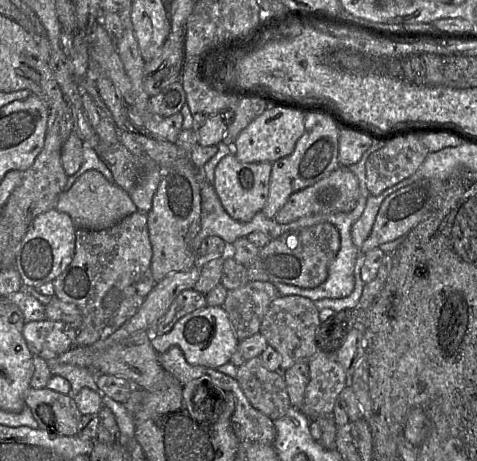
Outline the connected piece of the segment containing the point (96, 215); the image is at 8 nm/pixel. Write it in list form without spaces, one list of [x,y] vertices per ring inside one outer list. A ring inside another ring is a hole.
[[[89,170],[81,175],[68,191],[61,194],[55,208],[68,214],[77,229],[92,231],[108,229],[138,211],[129,193],[109,182],[96,170]]]

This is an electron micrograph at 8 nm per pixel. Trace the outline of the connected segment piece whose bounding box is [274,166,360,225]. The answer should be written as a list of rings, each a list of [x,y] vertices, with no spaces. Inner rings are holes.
[[[339,166],[327,177],[290,195],[285,205],[274,217],[274,220],[279,225],[285,225],[309,215],[347,213],[354,209],[359,196],[359,183],[356,176],[348,167]]]

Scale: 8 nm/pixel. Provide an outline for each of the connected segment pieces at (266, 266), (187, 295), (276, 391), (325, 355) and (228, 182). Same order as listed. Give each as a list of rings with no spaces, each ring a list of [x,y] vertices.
[[[330,223],[288,231],[260,248],[256,258],[246,268],[249,282],[262,281],[294,285],[304,289],[315,288],[327,279],[329,264],[339,248],[339,232]]]
[[[188,289],[181,292],[173,301],[166,314],[155,325],[155,333],[166,334],[185,315],[207,306],[204,294]]]
[[[260,356],[237,367],[235,379],[251,405],[273,421],[292,407],[282,372],[268,370]]]
[[[319,350],[308,363],[309,383],[300,411],[314,420],[332,415],[342,390],[349,385],[349,376],[335,353]]]
[[[233,155],[222,158],[215,168],[213,187],[228,215],[239,222],[249,222],[266,204],[272,165],[269,162],[241,163]]]

